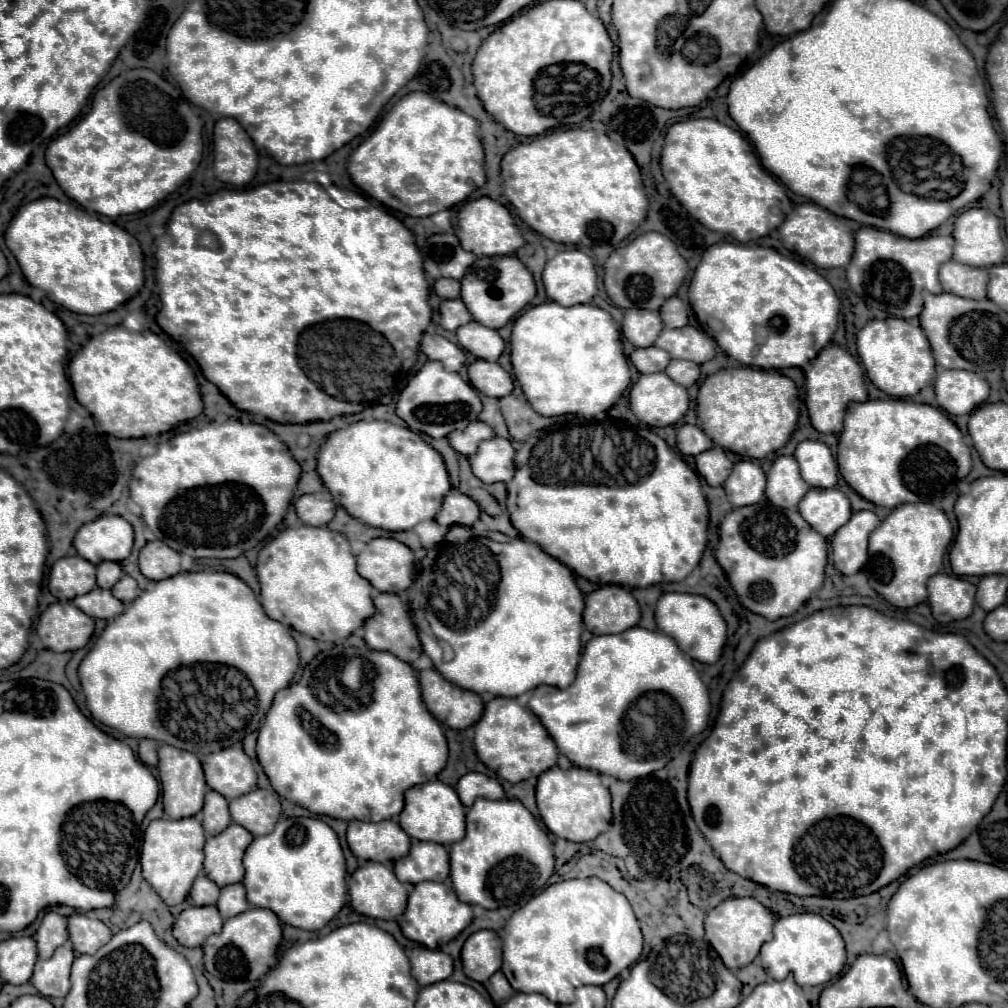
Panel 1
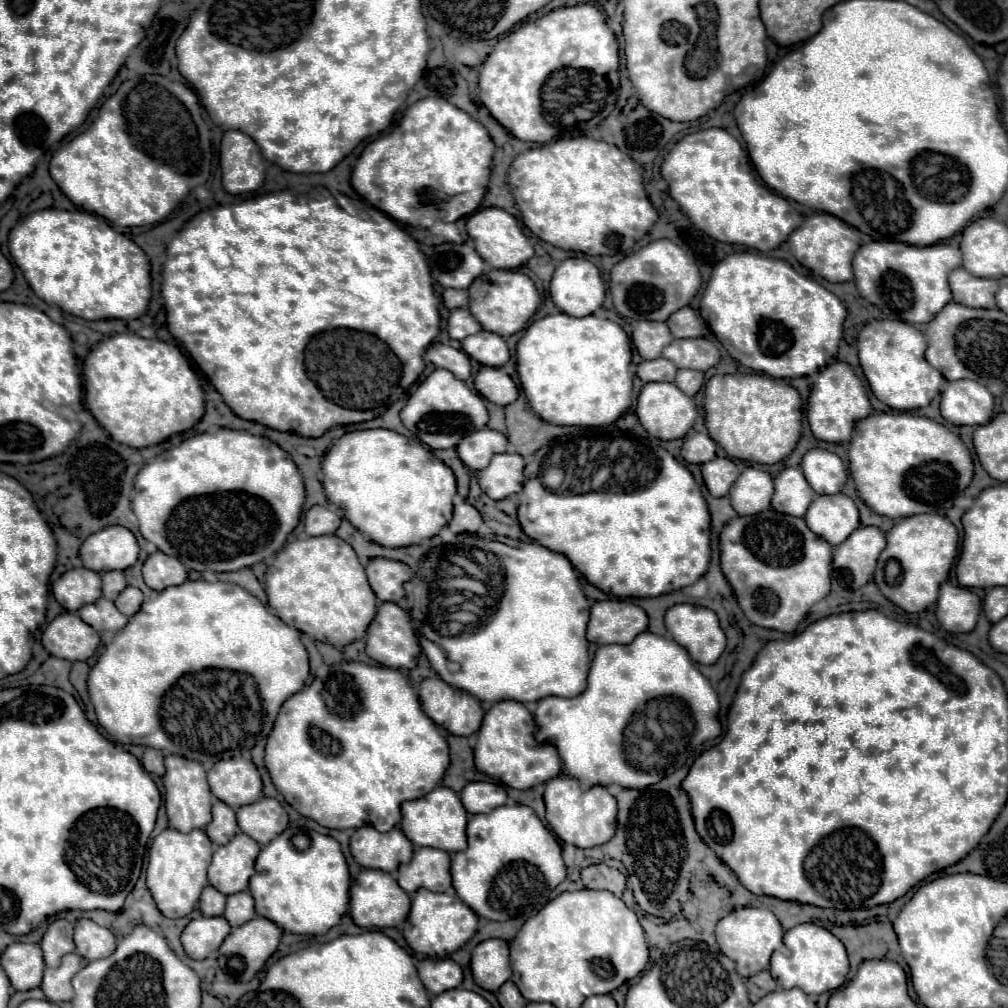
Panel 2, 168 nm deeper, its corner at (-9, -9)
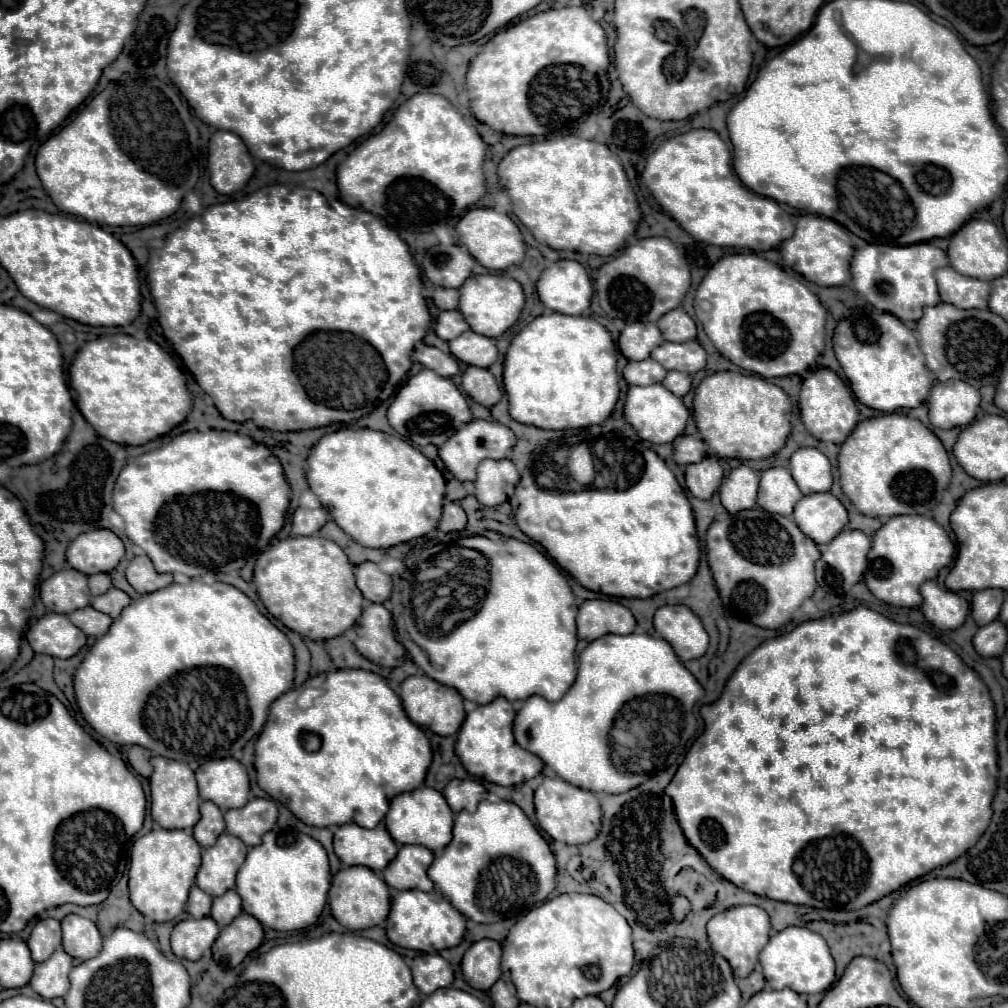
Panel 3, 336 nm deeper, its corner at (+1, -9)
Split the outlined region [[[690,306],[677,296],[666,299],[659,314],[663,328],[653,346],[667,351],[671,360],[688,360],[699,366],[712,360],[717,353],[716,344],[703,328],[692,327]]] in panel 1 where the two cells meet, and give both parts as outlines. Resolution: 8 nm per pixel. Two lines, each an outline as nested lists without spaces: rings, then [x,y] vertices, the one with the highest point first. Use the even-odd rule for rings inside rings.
[[[677,296],[666,299],[659,310],[663,326],[668,328],[685,327],[685,325],[691,323],[691,320],[688,319],[688,313],[691,317],[689,304]]]
[[[689,323],[685,327],[668,328],[663,326],[653,346],[667,351],[671,360],[688,360],[699,366],[712,360],[717,353],[716,344],[703,328]]]

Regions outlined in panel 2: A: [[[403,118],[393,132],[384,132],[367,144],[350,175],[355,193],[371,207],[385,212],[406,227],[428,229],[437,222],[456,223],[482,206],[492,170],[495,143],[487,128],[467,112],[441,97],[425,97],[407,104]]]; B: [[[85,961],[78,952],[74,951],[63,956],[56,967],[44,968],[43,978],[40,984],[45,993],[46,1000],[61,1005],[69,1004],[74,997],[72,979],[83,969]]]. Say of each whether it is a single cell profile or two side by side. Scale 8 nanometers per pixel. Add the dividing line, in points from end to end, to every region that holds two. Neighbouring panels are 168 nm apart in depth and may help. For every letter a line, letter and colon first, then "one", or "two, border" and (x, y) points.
A: one
B: one

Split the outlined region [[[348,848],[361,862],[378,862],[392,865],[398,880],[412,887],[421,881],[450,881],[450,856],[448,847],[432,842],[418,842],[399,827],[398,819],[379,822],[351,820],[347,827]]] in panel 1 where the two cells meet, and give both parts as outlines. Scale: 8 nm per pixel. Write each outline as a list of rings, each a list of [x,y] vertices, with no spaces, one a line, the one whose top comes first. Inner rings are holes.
[[[398,819],[379,822],[351,820],[347,827],[348,848],[361,862],[378,862],[392,865],[410,852],[411,838],[399,827]]]
[[[411,840],[410,852],[392,863],[398,880],[412,887],[421,881],[450,881],[448,847],[432,842]]]

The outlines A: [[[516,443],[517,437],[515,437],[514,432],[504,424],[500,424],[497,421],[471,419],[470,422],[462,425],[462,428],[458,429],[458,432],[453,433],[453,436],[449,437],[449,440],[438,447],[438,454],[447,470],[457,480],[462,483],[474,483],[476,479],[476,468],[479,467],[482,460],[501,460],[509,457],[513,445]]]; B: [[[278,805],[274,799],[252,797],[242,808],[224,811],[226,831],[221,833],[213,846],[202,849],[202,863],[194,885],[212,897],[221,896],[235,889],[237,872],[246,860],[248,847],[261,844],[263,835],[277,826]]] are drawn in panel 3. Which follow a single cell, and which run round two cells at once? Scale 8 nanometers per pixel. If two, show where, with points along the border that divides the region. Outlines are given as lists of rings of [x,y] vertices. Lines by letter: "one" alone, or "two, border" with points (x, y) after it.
A: one
B: two, border (226, 830), (228, 833), (236, 835), (247, 847)

